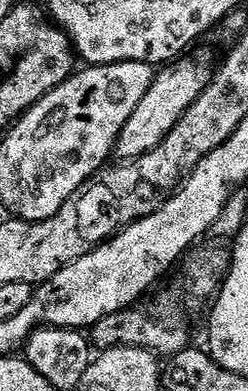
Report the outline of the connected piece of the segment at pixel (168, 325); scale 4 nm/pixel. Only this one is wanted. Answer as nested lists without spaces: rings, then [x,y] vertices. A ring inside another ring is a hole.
[[[206,243],[187,252],[178,268],[179,276],[171,283],[171,289],[153,307],[146,311],[143,305],[136,305],[105,317],[90,328],[90,342],[99,351],[107,351],[110,347],[141,347],[160,357],[176,355],[188,347],[192,342],[191,315],[197,314],[203,306],[208,306],[209,301],[214,300],[231,268],[232,248],[222,247],[219,243]]]

